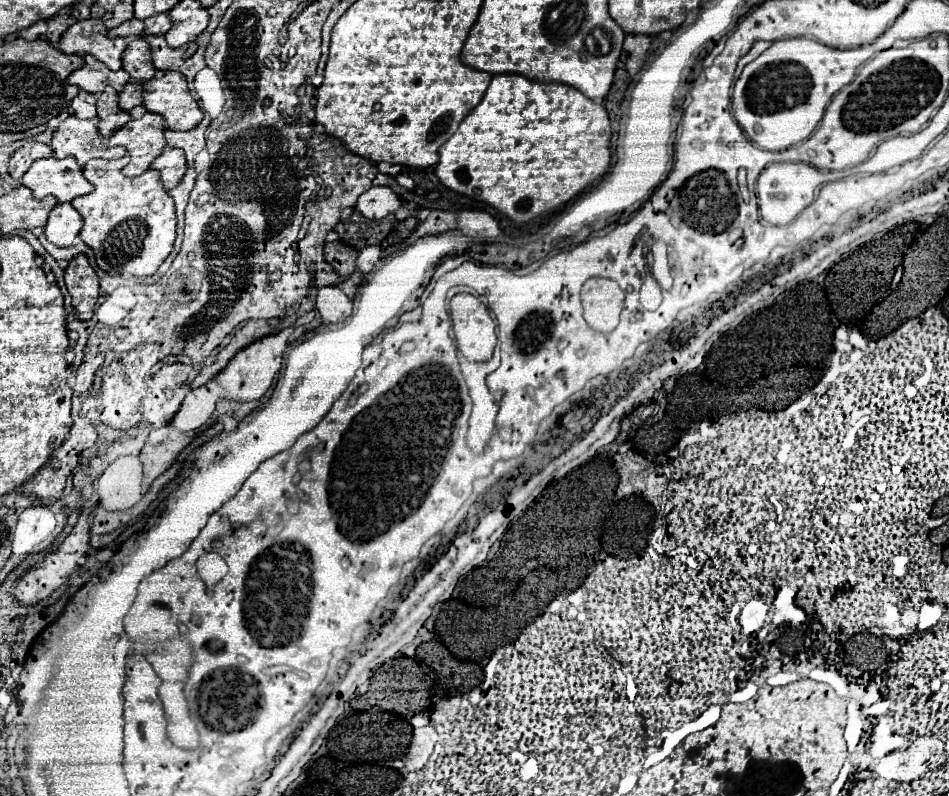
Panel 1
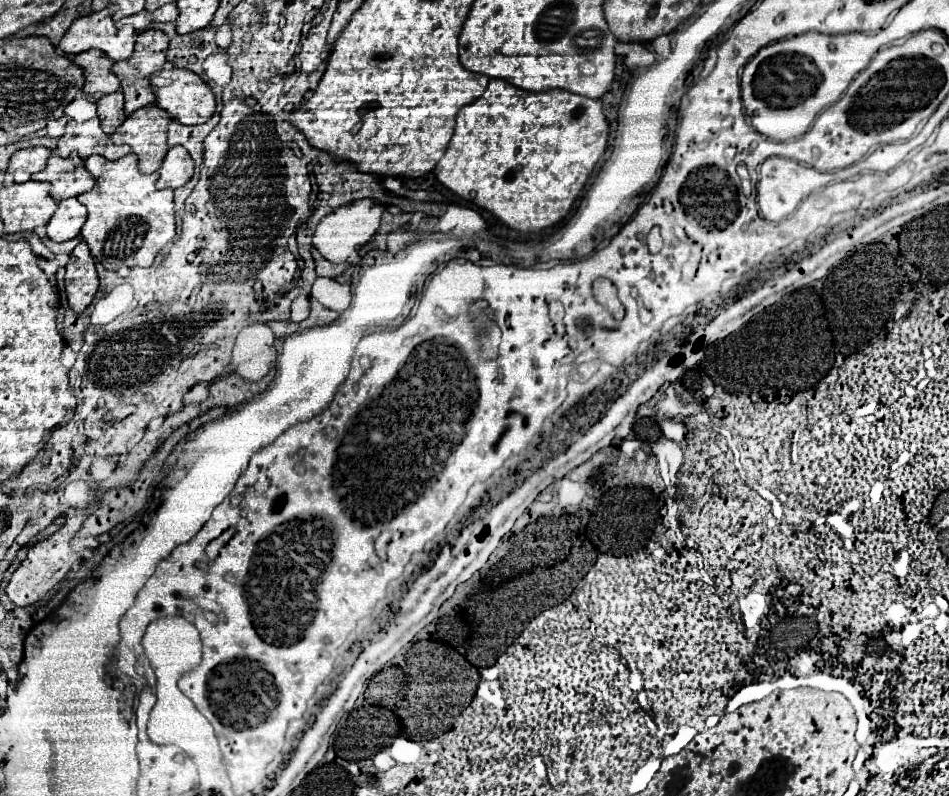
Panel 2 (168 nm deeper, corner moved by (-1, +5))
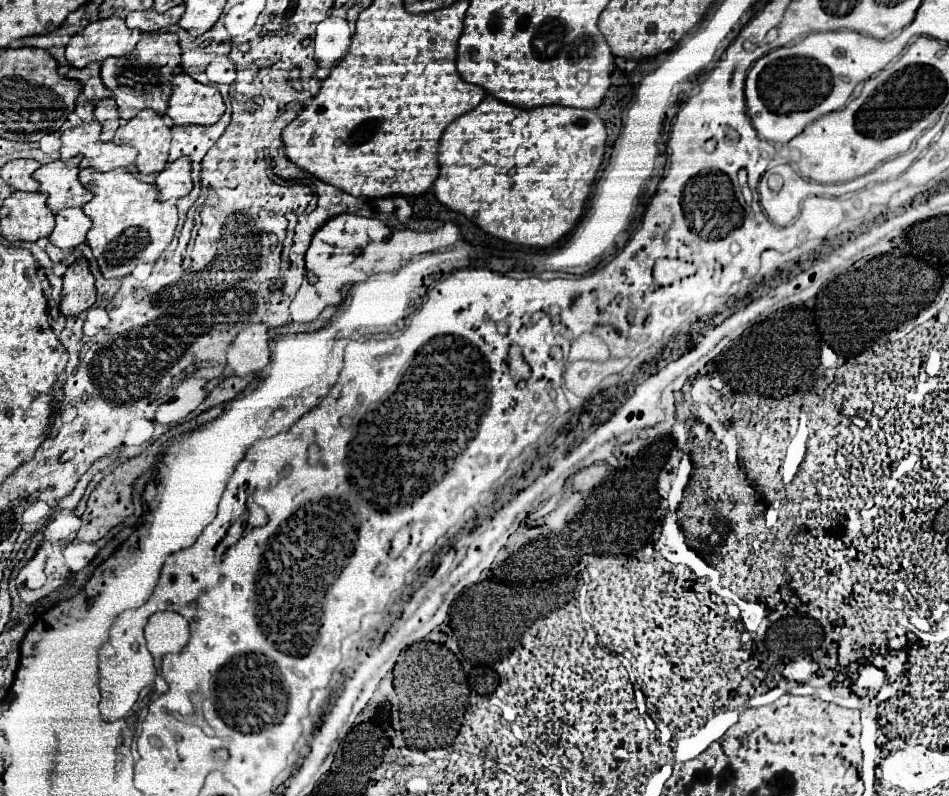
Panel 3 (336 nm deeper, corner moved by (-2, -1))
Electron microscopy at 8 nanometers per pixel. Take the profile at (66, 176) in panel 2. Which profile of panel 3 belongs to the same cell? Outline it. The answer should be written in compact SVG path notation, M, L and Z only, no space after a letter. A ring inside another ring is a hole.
M54 161L36 169L34 179L38 179L40 191L48 195L46 205L50 211L58 213L68 207L82 207L90 201L92 191L80 183L78 173L80 167L64 161Z

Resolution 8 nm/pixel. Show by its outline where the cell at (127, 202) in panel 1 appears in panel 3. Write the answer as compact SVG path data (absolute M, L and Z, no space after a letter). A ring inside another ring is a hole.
M92 167L80 171L80 181L92 189L94 199L82 209L92 219L88 245L106 279L118 279L134 271L138 263L154 263L170 245L178 223L178 209L170 201L158 201L158 187L136 179L126 169L100 173Z

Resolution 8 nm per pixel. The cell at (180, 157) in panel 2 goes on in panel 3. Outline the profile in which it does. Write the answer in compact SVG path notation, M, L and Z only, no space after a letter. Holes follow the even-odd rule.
M180 157L156 177L156 187L162 199L180 199L192 191L192 177L190 177L190 161L188 157Z

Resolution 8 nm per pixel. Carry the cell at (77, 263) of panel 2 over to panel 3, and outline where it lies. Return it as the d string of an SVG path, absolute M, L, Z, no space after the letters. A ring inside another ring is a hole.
M78 257L64 273L64 289L60 311L64 315L82 315L96 301L94 277L86 257Z

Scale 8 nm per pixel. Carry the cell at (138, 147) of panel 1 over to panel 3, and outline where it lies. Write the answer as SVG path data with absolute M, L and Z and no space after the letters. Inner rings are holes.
M152 109L138 113L130 121L122 121L112 141L116 145L136 147L136 167L142 175L160 173L168 165L170 127L166 119Z

